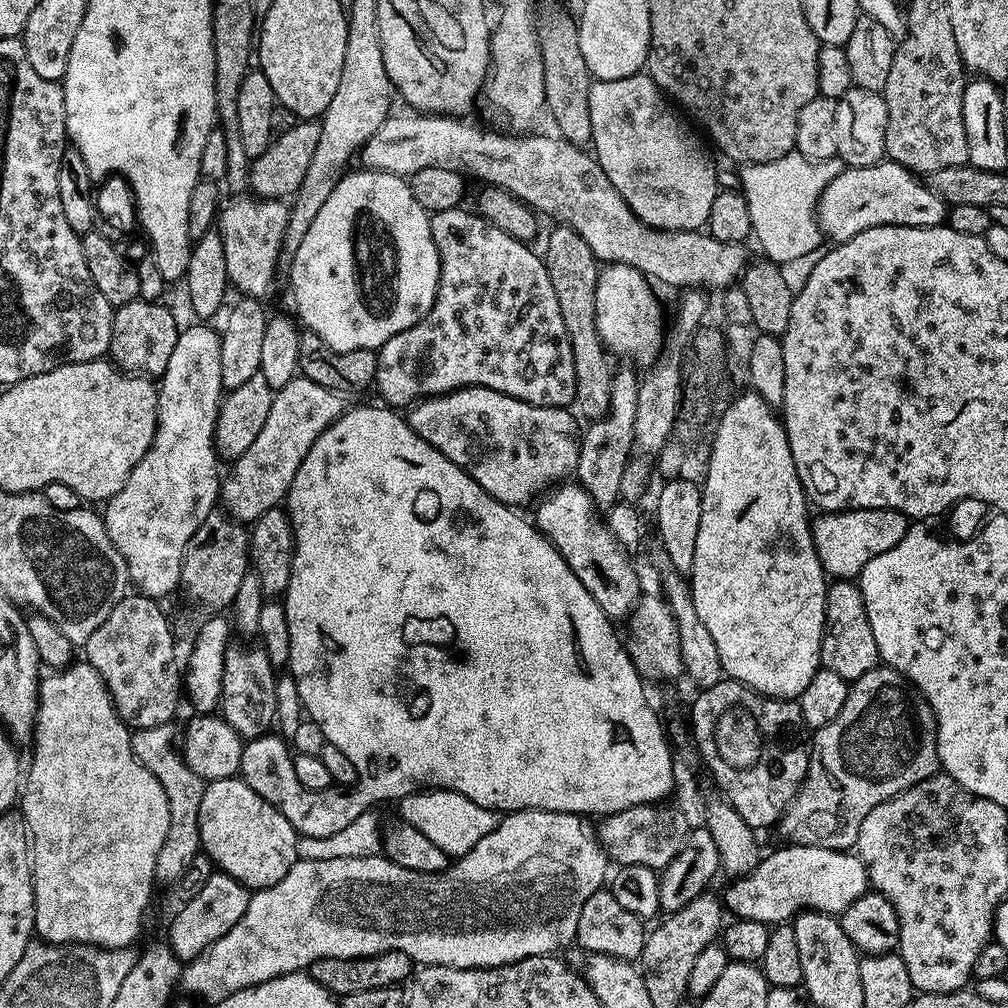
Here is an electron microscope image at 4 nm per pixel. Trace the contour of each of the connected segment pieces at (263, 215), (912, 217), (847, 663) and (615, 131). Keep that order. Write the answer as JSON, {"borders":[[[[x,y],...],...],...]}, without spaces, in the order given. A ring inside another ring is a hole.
{"borders":[[[[244,194],[229,200],[229,204],[225,203],[218,213],[218,231],[226,254],[228,283],[233,289],[237,288],[240,291],[241,297],[264,298],[272,288],[272,278],[276,274],[276,259],[281,259],[282,256],[280,243],[286,230],[289,205],[280,198],[257,198],[252,194]]],[[[881,162],[875,164],[874,166],[866,166],[865,168],[850,168],[845,167],[842,174],[838,174],[838,178],[834,178],[834,182],[830,182],[830,186],[826,186],[826,190],[822,190],[820,195],[820,201],[816,207],[816,221],[820,223],[821,233],[825,237],[828,236],[832,239],[832,242],[843,242],[854,238],[858,234],[862,234],[862,230],[870,230],[874,226],[914,226],[915,228],[935,228],[937,226],[943,225],[946,220],[946,205],[944,199],[938,194],[934,194],[929,190],[927,183],[917,173],[911,172],[909,168],[904,168],[900,164],[893,164],[891,162]]],[[[855,583],[828,584],[828,595],[824,598],[824,622],[824,638],[820,641],[820,662],[823,667],[834,670],[834,674],[849,682],[877,667],[880,651],[874,642],[874,630],[870,630],[864,599]]],[[[647,74],[618,78],[617,81],[596,80],[590,90],[591,147],[606,178],[610,178],[614,190],[622,194],[628,209],[643,224],[670,232],[703,229],[718,191],[715,162],[708,157],[703,142],[680,121],[679,115],[681,113],[673,107],[669,97]]]]}

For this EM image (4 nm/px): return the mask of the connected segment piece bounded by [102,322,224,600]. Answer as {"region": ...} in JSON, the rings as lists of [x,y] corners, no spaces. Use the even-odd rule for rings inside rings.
{"region":[[[197,322],[181,332],[174,346],[174,354],[163,361],[164,374],[158,380],[155,438],[131,471],[122,490],[107,501],[106,510],[102,512],[110,540],[127,563],[131,585],[141,595],[155,600],[162,599],[179,585],[188,543],[201,522],[207,520],[215,509],[222,488],[220,473],[216,468],[218,454],[214,441],[216,413],[224,388],[220,333],[215,327],[207,328],[204,324],[207,323]]]}

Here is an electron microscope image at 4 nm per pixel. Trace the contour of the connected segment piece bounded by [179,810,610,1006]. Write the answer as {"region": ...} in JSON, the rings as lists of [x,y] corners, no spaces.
{"region":[[[510,812],[501,819],[500,824],[486,838],[482,838],[470,849],[465,856],[459,857],[455,862],[449,863],[442,872],[419,872],[406,870],[406,866],[398,866],[393,860],[383,854],[375,856],[339,856],[325,860],[297,859],[292,869],[274,886],[253,891],[248,897],[246,914],[238,918],[234,926],[222,938],[218,938],[201,956],[195,956],[183,965],[180,974],[179,987],[189,992],[189,997],[197,996],[205,1000],[208,1006],[214,1006],[230,994],[238,994],[238,990],[246,990],[258,986],[267,980],[285,976],[291,972],[302,972],[311,969],[315,960],[363,960],[382,954],[383,952],[401,952],[420,966],[441,964],[451,968],[497,968],[513,964],[526,958],[535,956],[550,956],[565,951],[576,939],[578,930],[578,917],[582,914],[582,906],[586,906],[586,898],[590,894],[601,891],[605,887],[606,877],[610,872],[610,861],[600,847],[599,839],[594,835],[591,823],[585,822],[575,812]]]}

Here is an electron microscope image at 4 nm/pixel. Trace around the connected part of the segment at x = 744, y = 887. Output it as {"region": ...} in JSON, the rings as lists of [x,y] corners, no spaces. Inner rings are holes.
{"region":[[[789,843],[789,848],[780,848],[761,859],[760,864],[748,876],[733,879],[722,895],[722,904],[733,913],[733,917],[741,920],[753,920],[769,926],[787,924],[793,918],[807,910],[809,912],[825,912],[827,916],[839,917],[865,892],[869,891],[868,872],[860,857],[848,850],[825,848],[818,844]]]}

